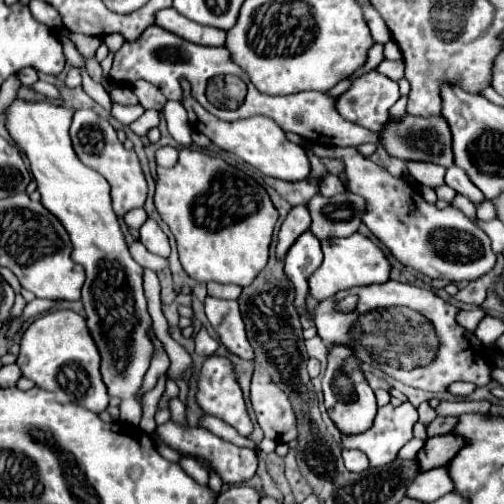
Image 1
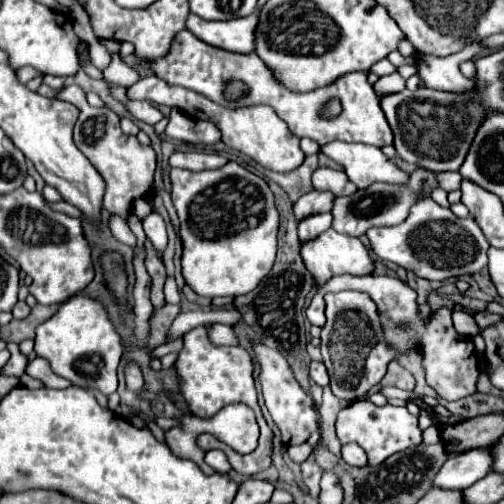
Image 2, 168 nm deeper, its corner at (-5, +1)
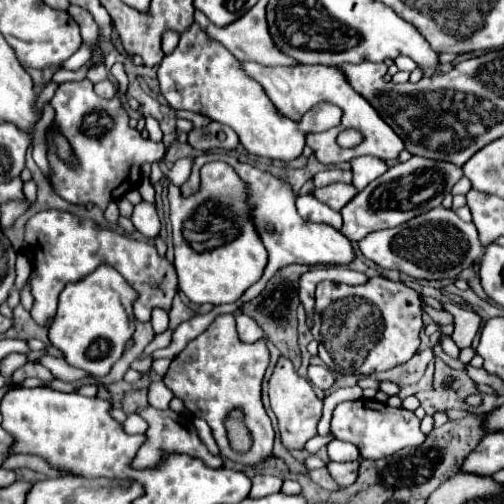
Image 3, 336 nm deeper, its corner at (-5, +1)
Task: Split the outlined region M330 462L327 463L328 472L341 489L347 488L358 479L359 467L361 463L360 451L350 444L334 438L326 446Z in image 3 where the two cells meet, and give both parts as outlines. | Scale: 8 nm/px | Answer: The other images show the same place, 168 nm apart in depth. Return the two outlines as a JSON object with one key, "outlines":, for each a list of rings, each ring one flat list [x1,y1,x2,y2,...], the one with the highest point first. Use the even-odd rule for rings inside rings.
{"outlines":[[[334,438,334,440,326,446,326,450,330,460,333,462,343,463,361,459,360,451,358,451,358,448,356,448,354,444,343,442,337,438]],[[361,459,343,463,330,461,327,463,327,469,341,489,345,489,358,479,360,463]]]}

